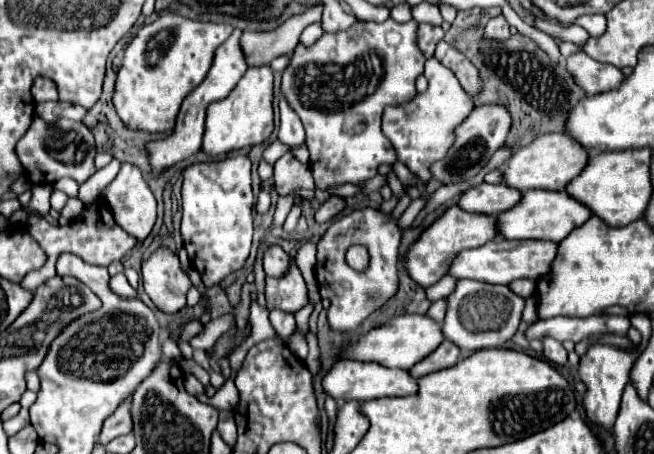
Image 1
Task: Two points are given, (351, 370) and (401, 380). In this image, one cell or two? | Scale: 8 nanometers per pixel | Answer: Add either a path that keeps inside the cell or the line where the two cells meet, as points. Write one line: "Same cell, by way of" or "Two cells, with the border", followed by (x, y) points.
Same cell, by way of (374, 374)

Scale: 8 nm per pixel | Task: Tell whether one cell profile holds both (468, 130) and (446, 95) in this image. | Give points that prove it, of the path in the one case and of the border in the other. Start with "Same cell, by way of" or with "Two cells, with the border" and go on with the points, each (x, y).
Two cells, with the border (431, 179), (432, 166), (437, 161), (444, 160), (449, 147), (453, 145), (455, 129), (471, 114), (475, 105)

